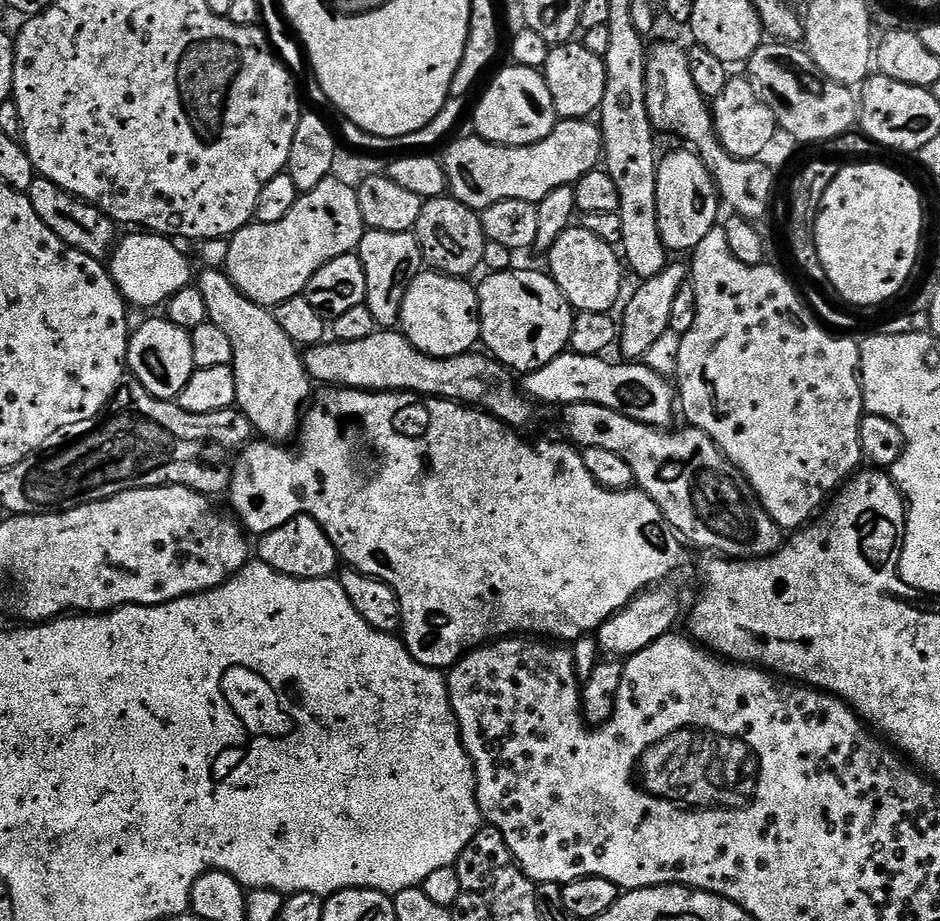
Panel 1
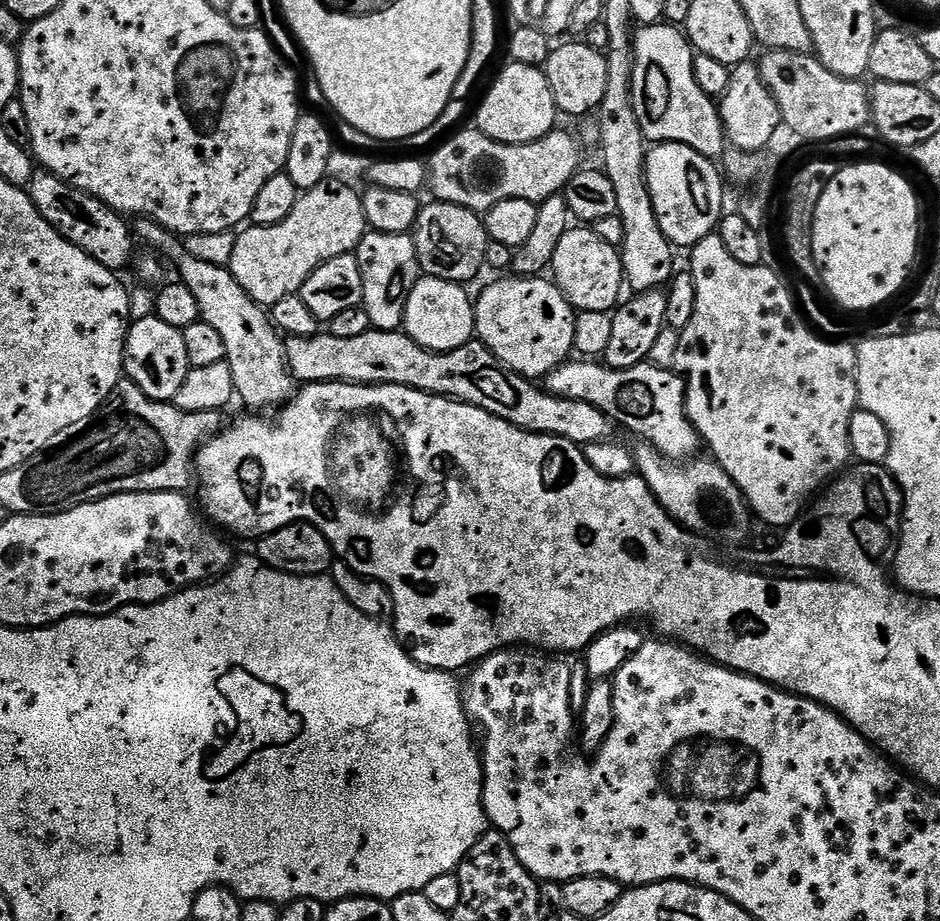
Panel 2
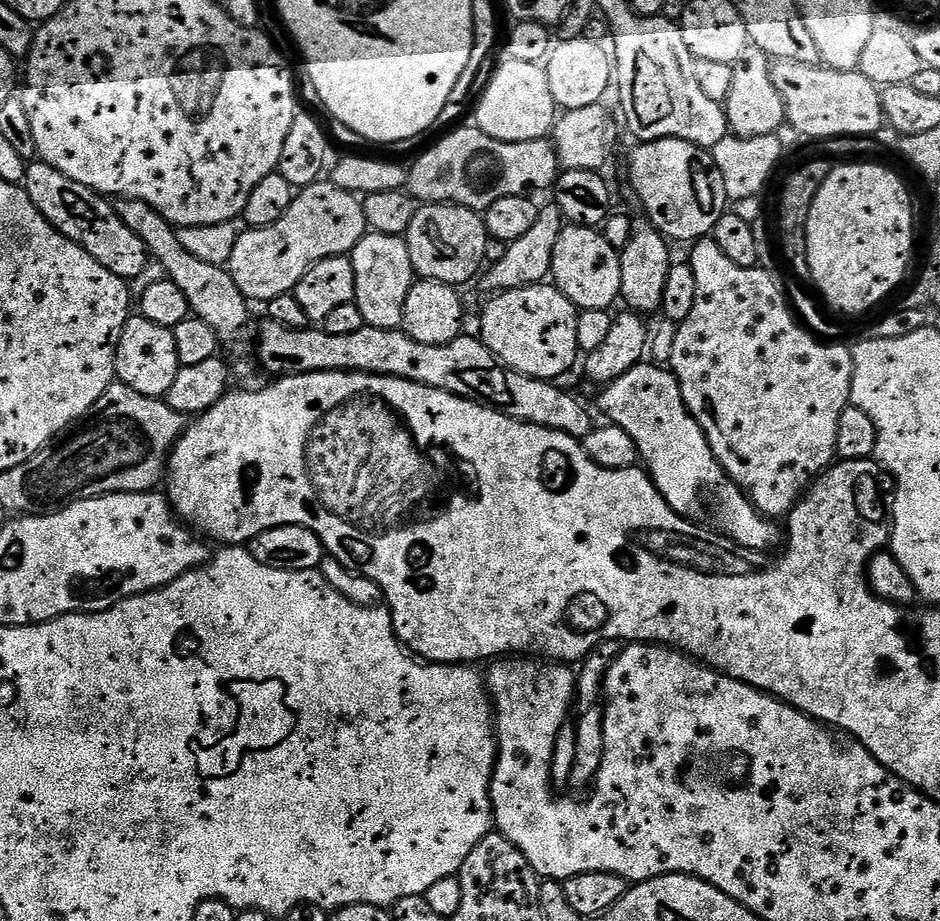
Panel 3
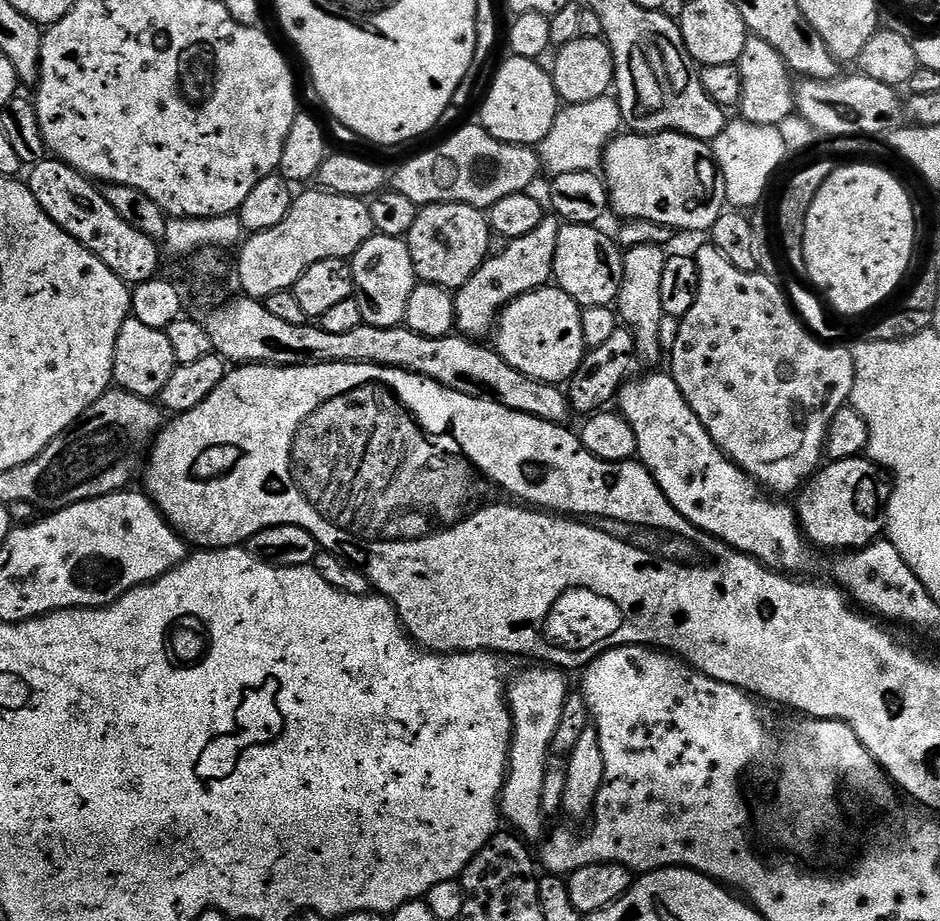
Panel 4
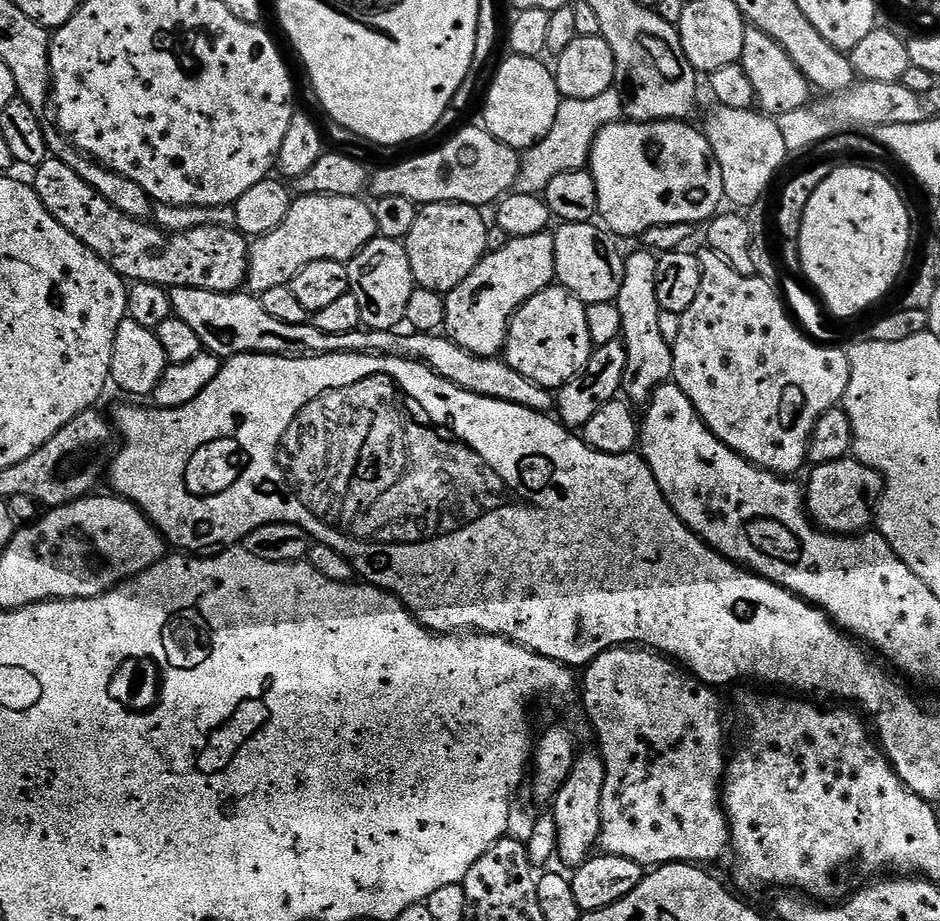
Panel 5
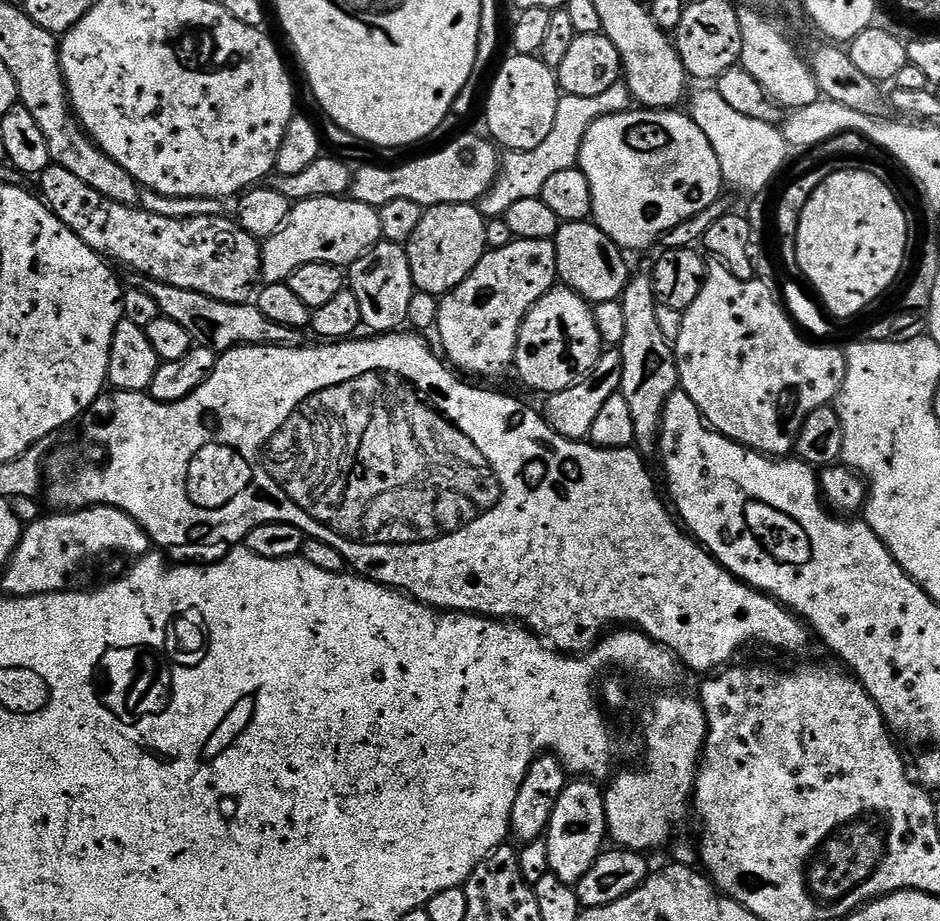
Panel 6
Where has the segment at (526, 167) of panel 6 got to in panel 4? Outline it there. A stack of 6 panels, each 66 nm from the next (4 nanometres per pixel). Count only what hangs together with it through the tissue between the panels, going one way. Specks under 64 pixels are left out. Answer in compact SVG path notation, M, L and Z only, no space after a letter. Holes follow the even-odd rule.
M609 94L602 98L594 98L594 102L582 102L561 107L554 118L554 126L550 126L550 134L546 134L546 138L538 145L543 171L549 172L549 177L552 178L575 172L599 173L604 162L604 151L616 139L621 128L620 104L615 95Z

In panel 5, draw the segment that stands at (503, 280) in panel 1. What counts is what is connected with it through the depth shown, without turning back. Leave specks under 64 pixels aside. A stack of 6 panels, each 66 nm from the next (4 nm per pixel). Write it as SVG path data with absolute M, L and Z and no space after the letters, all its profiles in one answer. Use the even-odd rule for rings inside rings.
M559 286L534 294L534 298L527 300L516 311L508 328L506 363L514 370L518 370L518 374L530 378L530 382L549 390L558 390L563 384L569 384L575 376L580 375L587 368L593 351L590 326L586 326L586 305L573 292L567 292L565 288Z

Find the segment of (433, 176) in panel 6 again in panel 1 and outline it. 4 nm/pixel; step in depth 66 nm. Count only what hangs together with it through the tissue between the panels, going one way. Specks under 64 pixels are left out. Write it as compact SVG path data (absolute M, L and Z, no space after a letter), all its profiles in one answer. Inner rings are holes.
M561 119L542 142L521 148L491 144L475 134L455 140L443 149L442 155L448 192L452 199L473 210L483 210L503 200L521 200L539 206L546 194L575 186L586 174L597 171L604 154L600 125L591 119Z

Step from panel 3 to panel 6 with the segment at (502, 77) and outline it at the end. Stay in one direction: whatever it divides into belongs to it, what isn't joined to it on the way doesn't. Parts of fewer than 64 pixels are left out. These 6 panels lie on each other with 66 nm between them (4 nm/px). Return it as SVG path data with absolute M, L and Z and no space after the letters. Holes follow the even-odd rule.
M509 55L509 60L496 72L492 89L488 92L487 135L501 149L510 152L534 150L534 146L550 135L554 127L554 114L558 114L558 102L562 95L557 73L546 66L539 55Z

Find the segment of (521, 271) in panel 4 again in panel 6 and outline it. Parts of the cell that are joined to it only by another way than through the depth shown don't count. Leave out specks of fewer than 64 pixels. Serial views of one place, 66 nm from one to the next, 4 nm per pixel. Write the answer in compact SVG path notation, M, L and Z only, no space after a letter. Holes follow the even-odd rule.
M513 238L510 246L485 252L471 274L440 300L434 332L440 335L447 363L472 376L500 376L509 371L525 314L557 284L555 239Z

